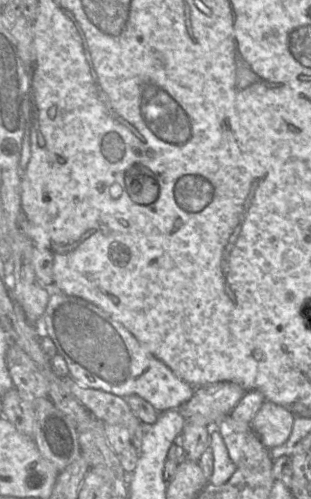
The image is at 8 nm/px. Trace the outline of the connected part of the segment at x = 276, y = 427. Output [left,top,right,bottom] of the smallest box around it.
[250,400,294,450]

